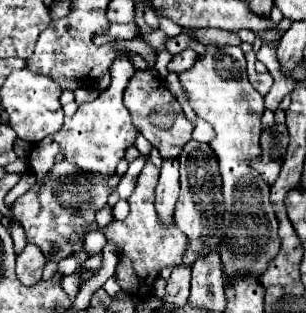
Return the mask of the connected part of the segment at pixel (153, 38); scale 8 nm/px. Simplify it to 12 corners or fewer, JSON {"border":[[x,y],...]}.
{"border":[[159,29],[143,37],[155,51],[166,43],[166,34]]}

